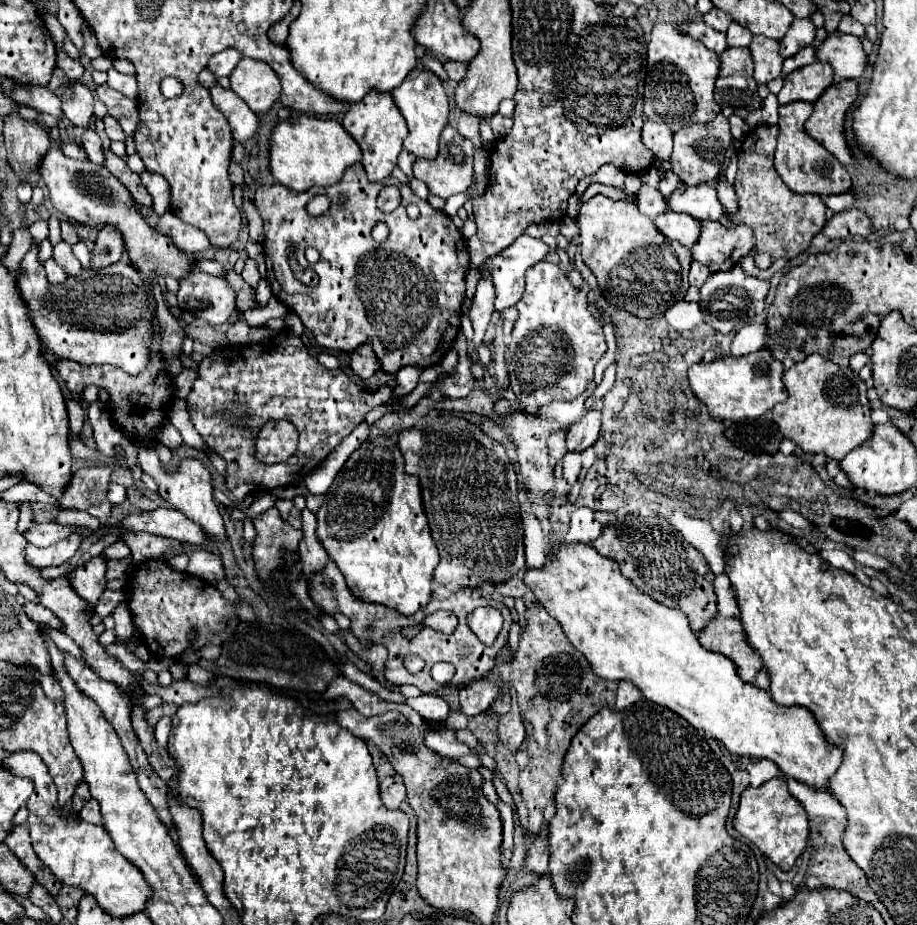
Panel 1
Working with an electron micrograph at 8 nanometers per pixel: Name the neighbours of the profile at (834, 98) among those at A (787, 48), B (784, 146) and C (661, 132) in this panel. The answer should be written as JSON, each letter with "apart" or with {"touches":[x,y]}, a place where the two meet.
{"A":"apart","B":{"touches":[817,141]},"C":"apart"}

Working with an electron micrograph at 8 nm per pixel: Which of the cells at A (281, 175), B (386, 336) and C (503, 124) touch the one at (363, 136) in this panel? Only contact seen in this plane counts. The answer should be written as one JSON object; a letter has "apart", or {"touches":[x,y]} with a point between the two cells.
{"A":{"touches":[353,140]},"B":{"touches":[368,178]},"C":"apart"}

